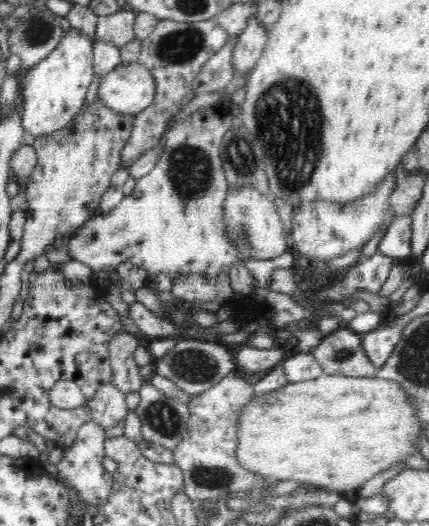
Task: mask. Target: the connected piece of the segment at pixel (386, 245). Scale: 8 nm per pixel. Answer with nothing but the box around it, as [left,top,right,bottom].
[377,216,412,258]

